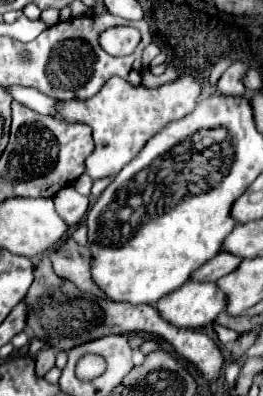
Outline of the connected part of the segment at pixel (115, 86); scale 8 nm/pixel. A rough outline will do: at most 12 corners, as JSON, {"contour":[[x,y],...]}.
{"contour":[[111,76],[57,118],[93,128],[85,174],[121,172],[159,132],[189,116],[201,84],[153,90]]}

